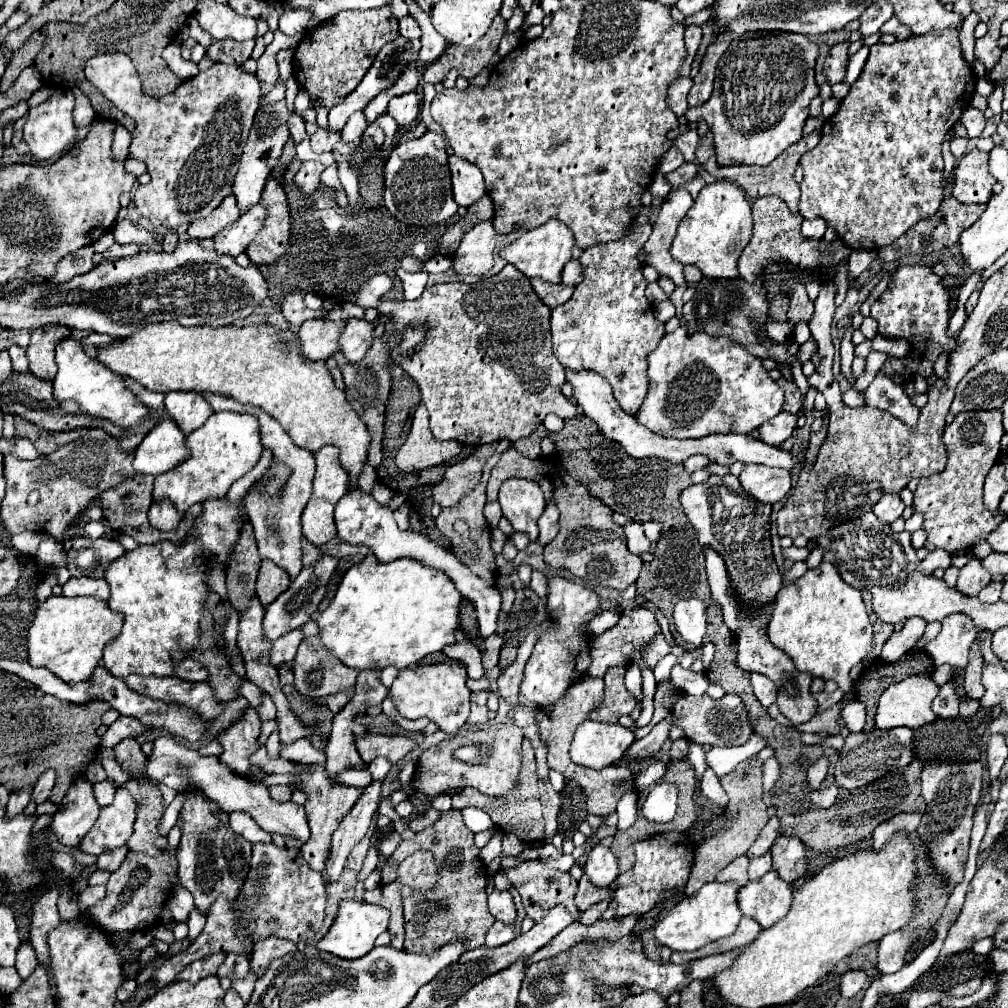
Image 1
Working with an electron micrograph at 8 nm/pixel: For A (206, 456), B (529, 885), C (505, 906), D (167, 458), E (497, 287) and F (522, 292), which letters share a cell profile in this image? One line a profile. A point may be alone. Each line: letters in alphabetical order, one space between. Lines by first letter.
A
B
C
D
E F

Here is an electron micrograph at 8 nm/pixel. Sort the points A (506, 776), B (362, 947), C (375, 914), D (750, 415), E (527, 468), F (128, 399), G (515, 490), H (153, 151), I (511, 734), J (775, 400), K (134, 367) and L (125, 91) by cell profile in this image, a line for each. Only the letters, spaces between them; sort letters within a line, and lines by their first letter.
A I
B C
D J
E
F
G
H L
K

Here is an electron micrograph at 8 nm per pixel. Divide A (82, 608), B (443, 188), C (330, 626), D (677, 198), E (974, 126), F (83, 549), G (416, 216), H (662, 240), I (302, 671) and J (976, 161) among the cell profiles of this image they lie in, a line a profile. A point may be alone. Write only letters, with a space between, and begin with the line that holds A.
A
B G
C
D H
E
F
I
J

